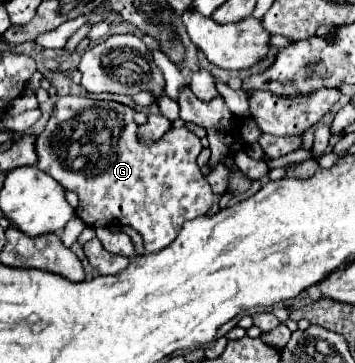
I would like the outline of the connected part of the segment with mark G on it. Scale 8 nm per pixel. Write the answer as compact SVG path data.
M61 96L55 102L45 130L37 136L37 168L45 170L45 174L53 176L53 180L57 180L63 188L73 190L79 196L77 216L87 226L129 226L141 234L145 252L159 252L175 240L183 222L211 210L213 192L195 162L201 152L201 142L193 132L187 128L171 128L159 142L147 146L135 138L137 124L133 122L133 114L133 108L119 102L91 100L85 96Z

